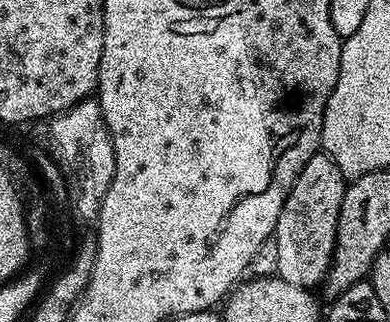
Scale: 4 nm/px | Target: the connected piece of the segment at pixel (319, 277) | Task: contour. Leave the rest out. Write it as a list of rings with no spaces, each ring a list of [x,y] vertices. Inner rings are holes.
[[[323,151],[315,153],[296,176],[296,182],[288,192],[288,198],[282,207],[282,215],[278,215],[274,234],[278,243],[277,274],[286,279],[286,283],[294,283],[294,287],[315,290],[327,277],[328,268],[332,266],[332,253],[336,249],[336,228],[345,188],[346,178],[342,175],[342,171],[338,171],[334,159],[330,159]]]

